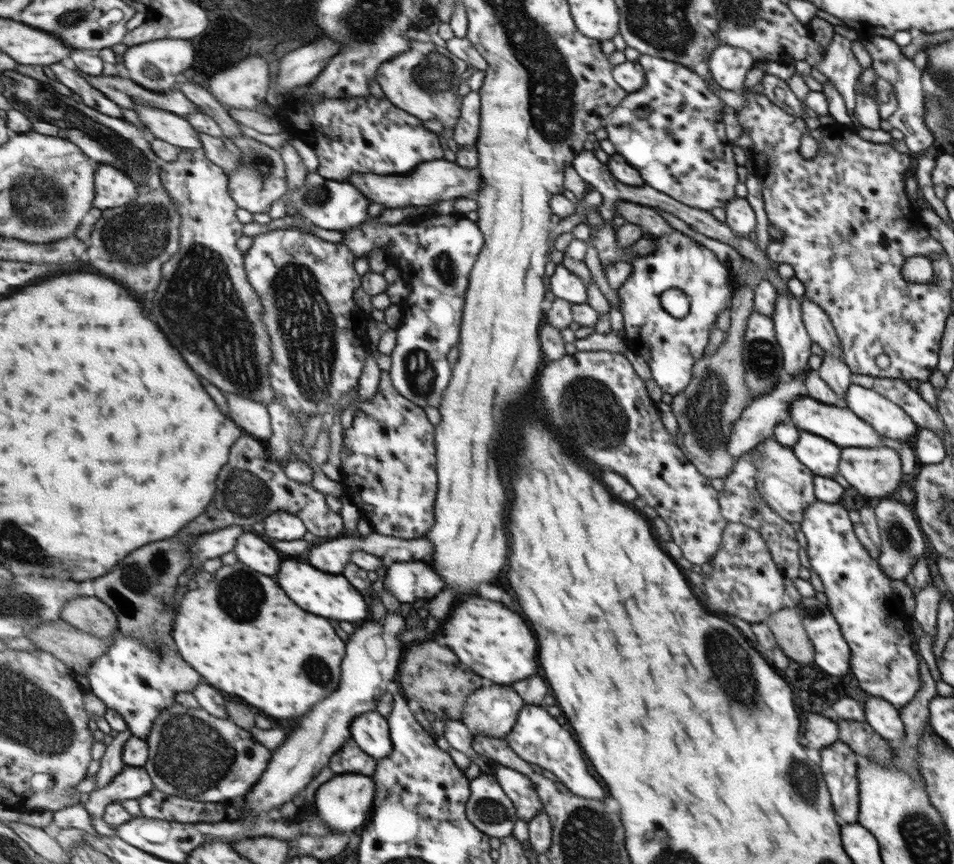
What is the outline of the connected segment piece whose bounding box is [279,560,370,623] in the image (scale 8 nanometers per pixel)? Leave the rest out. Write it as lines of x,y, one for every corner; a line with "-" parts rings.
285,560
285,566
281,566
281,586
289,590
289,596
299,604
305,606
305,610
321,614
325,618
335,618
335,620
344,620
347,622
366,621
370,618
370,612
367,610
367,604
363,598
345,576
337,574
325,574
317,568
313,568
307,562
297,562
297,560

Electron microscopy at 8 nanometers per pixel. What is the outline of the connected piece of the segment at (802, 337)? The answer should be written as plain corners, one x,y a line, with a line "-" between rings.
771,290
775,298
774,311
770,316
777,342
783,351
783,367
790,376
796,376
808,364
810,338
800,317
800,299
790,295
780,295

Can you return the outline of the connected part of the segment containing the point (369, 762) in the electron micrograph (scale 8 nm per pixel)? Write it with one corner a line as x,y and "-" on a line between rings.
346,742
336,754
337,758
332,758
331,761
331,770
335,770
337,774
347,774
347,772
357,774
359,772
359,774
367,774
371,777
375,774
377,760
365,754
357,742
349,742
349,744

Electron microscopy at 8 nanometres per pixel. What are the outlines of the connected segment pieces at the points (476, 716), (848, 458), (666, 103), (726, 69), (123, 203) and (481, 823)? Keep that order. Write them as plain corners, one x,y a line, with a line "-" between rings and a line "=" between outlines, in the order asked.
510,685
480,687
468,697
461,722
470,728
474,736
503,739
523,705
521,697
=
877,445
871,448
841,447
838,462
838,474
841,474
848,484
853,487
864,499
880,498
891,495
899,486
901,480
901,466
899,458
891,448
=
640,54
637,63
645,73
644,86
636,92
627,93
626,97
611,110
607,125
604,127
606,139
614,146
615,153
621,155
629,166
641,174
644,185
688,207
704,211
724,208
732,198
735,198
733,190
737,178
731,146
723,132
723,122
719,144
719,114
723,116
723,104
705,88
704,80
695,72
688,70
688,67
647,54
=
720,45
709,57
709,75
721,90
739,93
754,62
743,48
=
105,163
99,165
96,170
96,197
94,198
94,207
99,210
107,208
125,208
130,202
138,197
138,186
136,182
119,167
=
480,773
471,782
472,798
467,810
473,826
498,839
511,835
518,816
497,779
493,775

